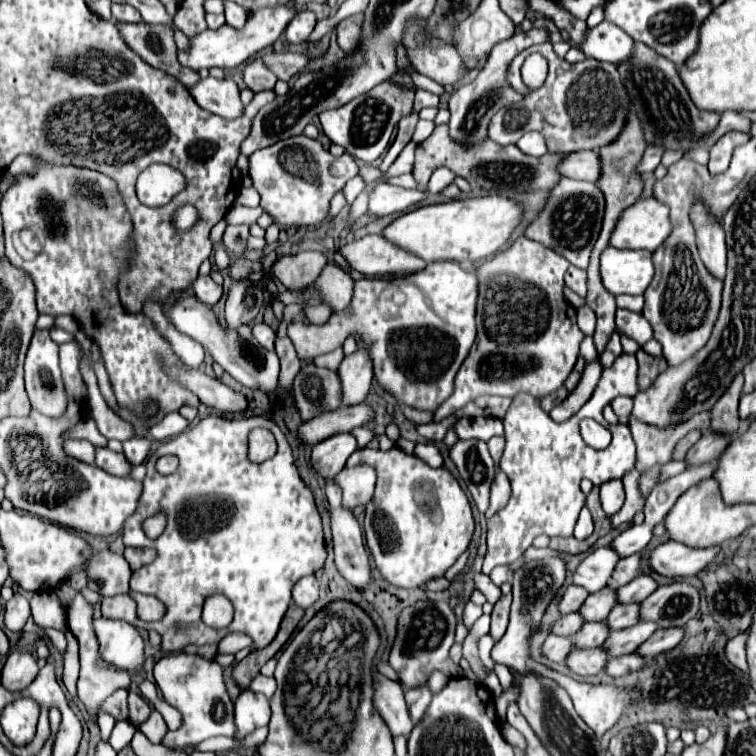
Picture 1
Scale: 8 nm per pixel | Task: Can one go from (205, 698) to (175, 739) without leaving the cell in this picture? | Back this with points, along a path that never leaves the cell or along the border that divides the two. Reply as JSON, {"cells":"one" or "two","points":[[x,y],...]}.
{"cells":"one","points":[[176,739]]}

